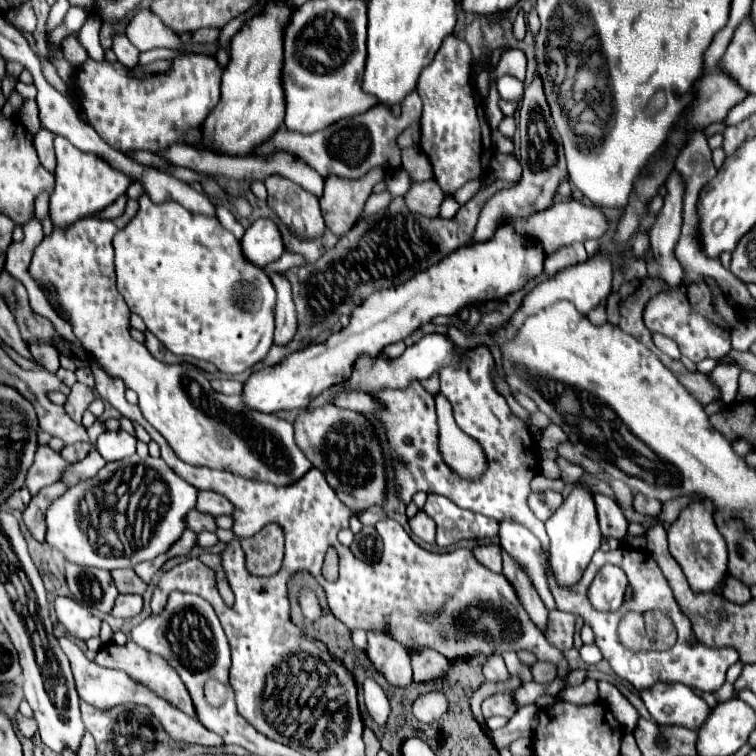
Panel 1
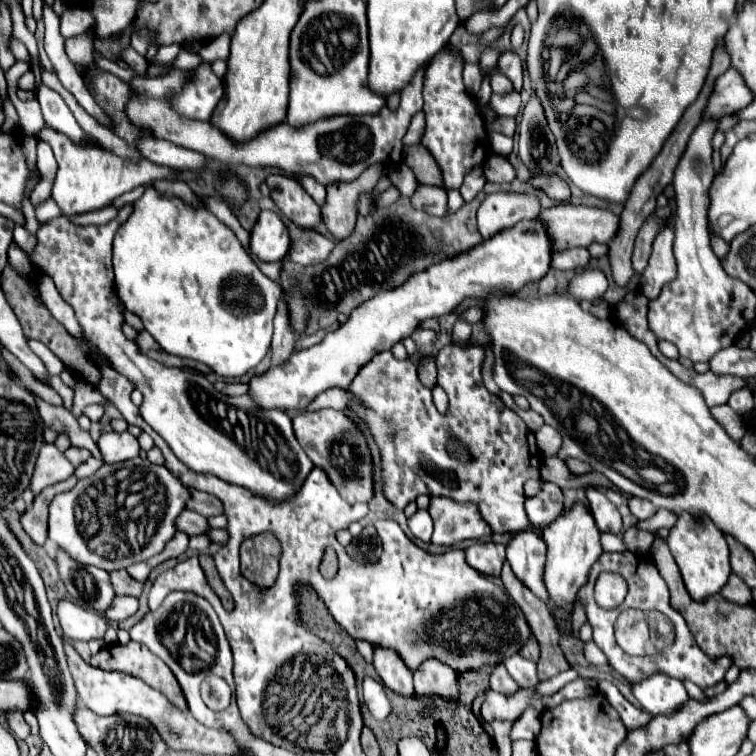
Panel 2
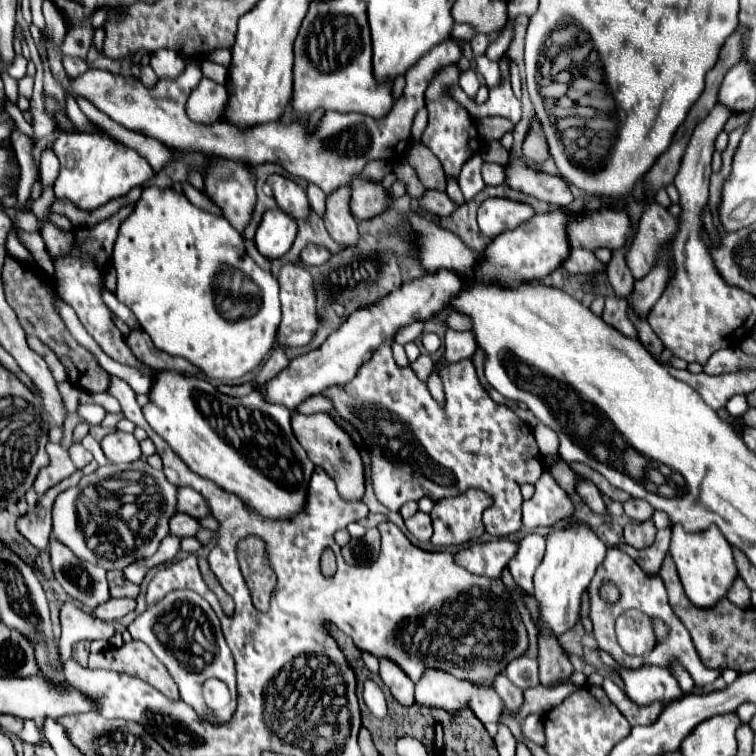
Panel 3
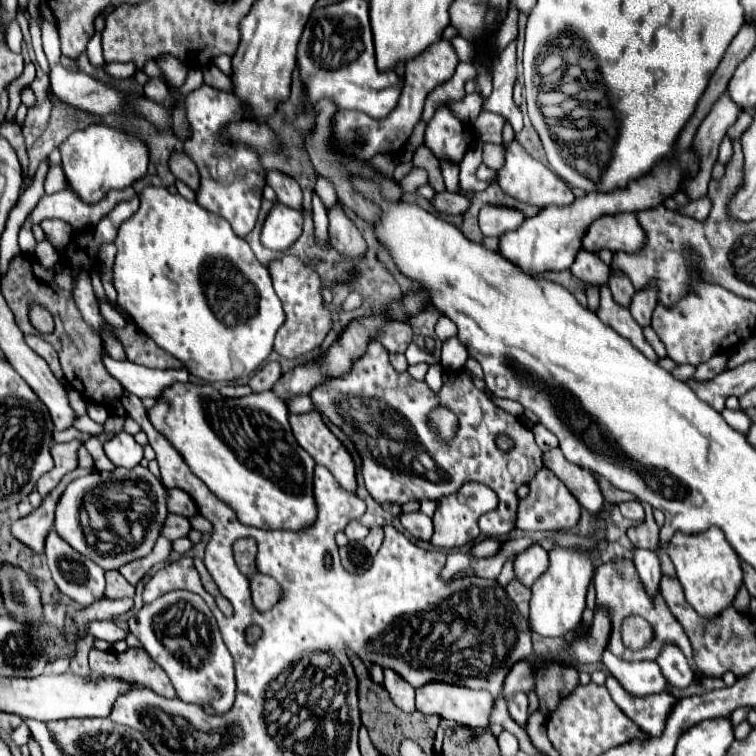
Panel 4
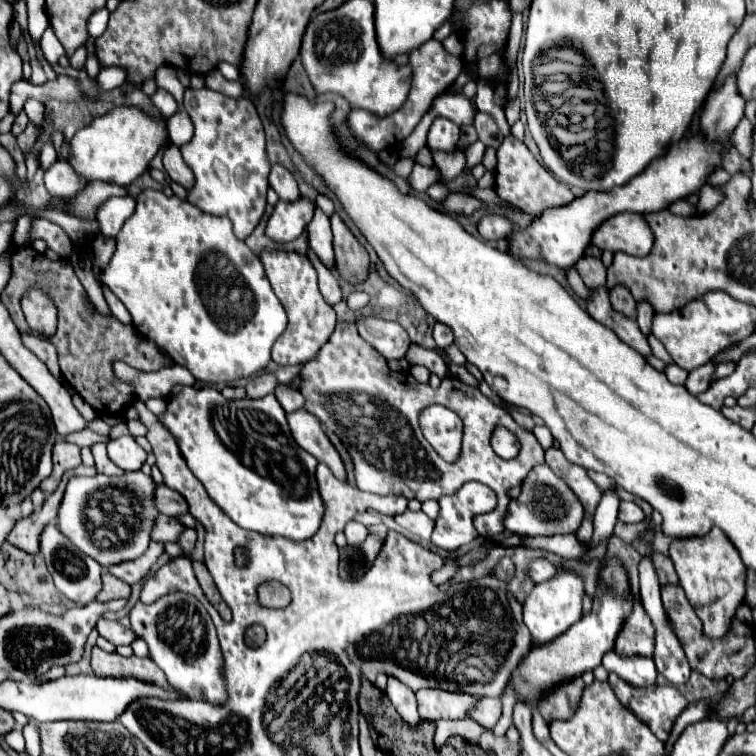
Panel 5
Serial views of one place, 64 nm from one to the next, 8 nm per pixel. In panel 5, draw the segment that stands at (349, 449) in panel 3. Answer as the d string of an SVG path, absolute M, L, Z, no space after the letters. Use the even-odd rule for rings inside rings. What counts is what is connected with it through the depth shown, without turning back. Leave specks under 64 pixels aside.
M296 410L288 414L288 424L290 424L292 436L298 438L298 446L310 452L318 462L324 462L338 480L346 482L346 466L336 446L328 440L326 432L322 430L320 420L306 410Z

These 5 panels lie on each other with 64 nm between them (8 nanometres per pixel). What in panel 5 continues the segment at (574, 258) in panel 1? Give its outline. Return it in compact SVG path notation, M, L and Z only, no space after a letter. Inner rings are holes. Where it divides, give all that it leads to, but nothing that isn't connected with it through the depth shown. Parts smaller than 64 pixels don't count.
M582 256L574 268L578 270L578 274L582 276L584 284L590 288L598 288L606 284L606 266L602 264L600 258L594 256Z

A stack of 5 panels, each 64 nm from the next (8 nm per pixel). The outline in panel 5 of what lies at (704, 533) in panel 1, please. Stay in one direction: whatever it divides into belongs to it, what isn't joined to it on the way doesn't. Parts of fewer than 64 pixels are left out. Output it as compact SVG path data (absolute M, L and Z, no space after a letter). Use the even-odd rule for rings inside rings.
M712 528L706 536L694 538L676 538L670 544L670 560L676 566L680 586L686 592L686 598L694 606L698 618L704 624L704 634L712 638L724 636L734 618L736 608L744 602L744 580L746 568L740 560L736 548L720 528Z

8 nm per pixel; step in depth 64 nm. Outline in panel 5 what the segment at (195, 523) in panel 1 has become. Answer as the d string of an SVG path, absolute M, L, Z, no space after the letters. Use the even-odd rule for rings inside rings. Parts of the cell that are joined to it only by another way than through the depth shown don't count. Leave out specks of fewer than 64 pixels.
M158 516L156 528L152 530L152 540L160 540L160 542L176 542L180 538L180 534L184 532L184 524L178 518L172 516Z

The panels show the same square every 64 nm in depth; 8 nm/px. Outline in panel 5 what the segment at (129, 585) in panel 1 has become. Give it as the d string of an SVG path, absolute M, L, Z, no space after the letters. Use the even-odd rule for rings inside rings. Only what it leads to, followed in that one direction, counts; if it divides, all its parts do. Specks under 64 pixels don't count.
M104 570L104 588L98 596L100 602L108 602L114 598L130 598L130 586L122 580L118 580L114 574Z

